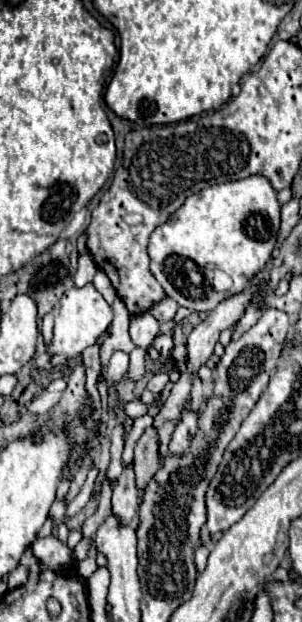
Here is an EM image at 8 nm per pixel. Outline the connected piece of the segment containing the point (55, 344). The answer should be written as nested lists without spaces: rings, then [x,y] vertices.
[[[92,283],[82,289],[78,289],[78,287],[68,289],[64,293],[64,297],[60,299],[60,307],[58,307],[58,315],[56,315],[54,331],[52,331],[52,341],[46,347],[48,355],[56,363],[56,365],[52,365],[54,371],[64,367],[62,359],[78,357],[86,347],[94,345],[98,341],[98,337],[108,329],[110,323],[112,323],[112,309],[104,301],[104,297],[92,287]]]

